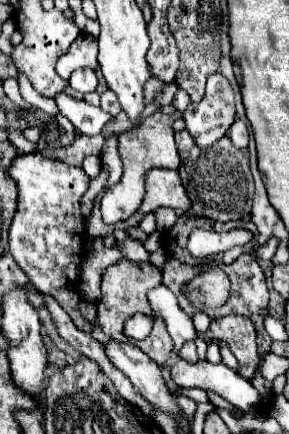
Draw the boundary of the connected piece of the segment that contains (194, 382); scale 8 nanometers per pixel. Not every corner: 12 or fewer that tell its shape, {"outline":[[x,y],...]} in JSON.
{"outline":[[179,358],[179,388],[213,390],[241,412],[259,412],[253,384],[223,362]]}

